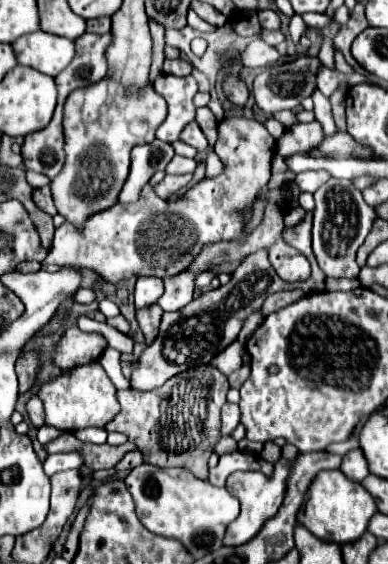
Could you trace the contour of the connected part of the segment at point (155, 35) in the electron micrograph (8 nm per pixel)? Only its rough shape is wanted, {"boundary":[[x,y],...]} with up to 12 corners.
{"boundary":[[148,21],[152,35],[150,83],[162,71],[164,29]]}

